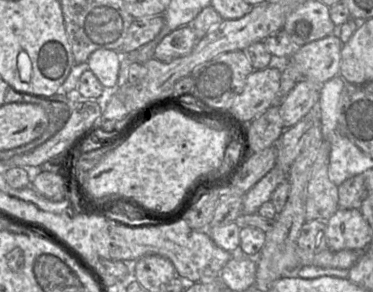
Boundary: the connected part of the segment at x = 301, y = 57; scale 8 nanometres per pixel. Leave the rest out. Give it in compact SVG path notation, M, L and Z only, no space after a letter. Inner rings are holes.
M332 33L322 39L298 47L288 59L291 59L297 65L304 78L323 84L339 74L341 47L342 41Z

